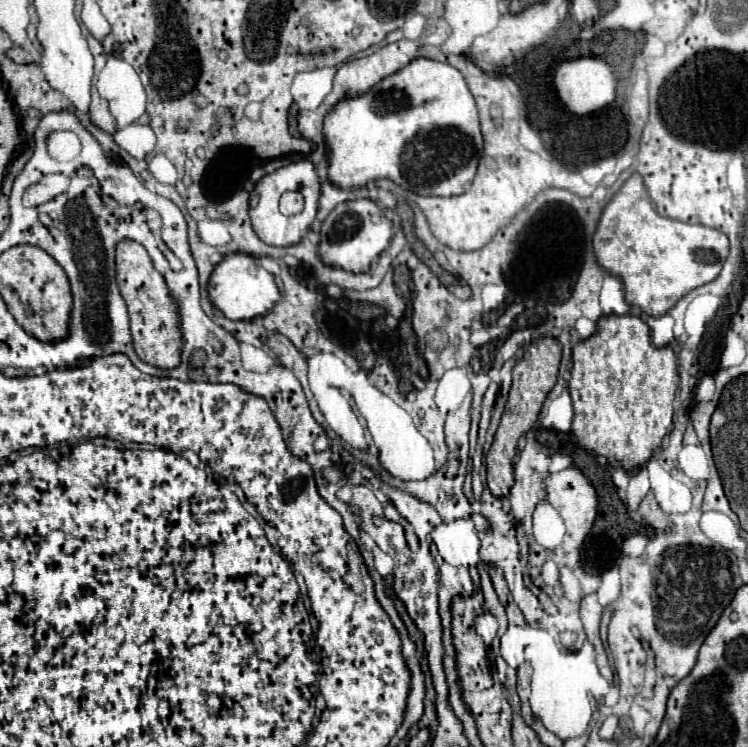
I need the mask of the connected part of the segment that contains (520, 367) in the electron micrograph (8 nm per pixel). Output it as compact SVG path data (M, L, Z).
M545 337L545 339L529 345L523 353L523 359L517 361L517 365L513 367L513 387L509 393L509 401L507 401L501 425L495 433L495 441L487 453L487 485L493 495L499 495L499 497L509 495L509 491L515 483L513 459L517 455L517 441L537 423L537 415L543 407L543 401L557 383L559 361L561 361L561 347L559 347L557 339Z

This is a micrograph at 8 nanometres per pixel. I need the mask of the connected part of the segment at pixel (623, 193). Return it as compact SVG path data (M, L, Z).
M633 173L623 183L623 187L615 193L615 197L605 205L597 231L593 235L593 251L595 251L597 263L607 273L611 273L623 281L625 301L629 305L637 305L643 313L647 313L651 317L663 317L693 287L711 283L721 273L721 263L725 263L727 253L729 253L729 241L717 229L661 217L647 197L641 175Z

